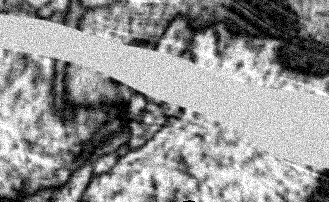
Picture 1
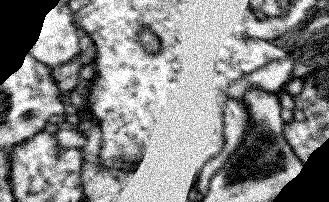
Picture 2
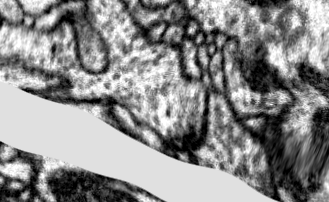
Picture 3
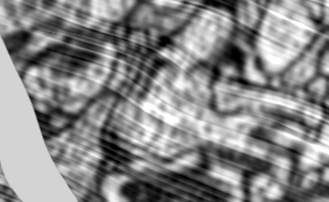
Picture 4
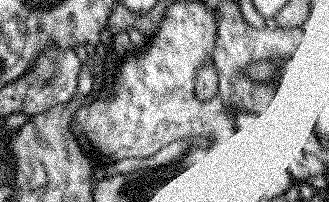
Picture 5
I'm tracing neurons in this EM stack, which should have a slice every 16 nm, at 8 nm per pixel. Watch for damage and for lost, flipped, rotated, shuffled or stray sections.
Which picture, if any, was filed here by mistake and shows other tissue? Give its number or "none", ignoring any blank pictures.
1

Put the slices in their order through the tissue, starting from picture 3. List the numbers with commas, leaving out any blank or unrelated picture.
3, 4, 5, 2

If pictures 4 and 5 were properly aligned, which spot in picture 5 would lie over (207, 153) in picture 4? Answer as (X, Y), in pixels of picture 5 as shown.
(187, 140)

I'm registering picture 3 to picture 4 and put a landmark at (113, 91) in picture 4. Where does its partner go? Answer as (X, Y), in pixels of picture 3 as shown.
(215, 83)

